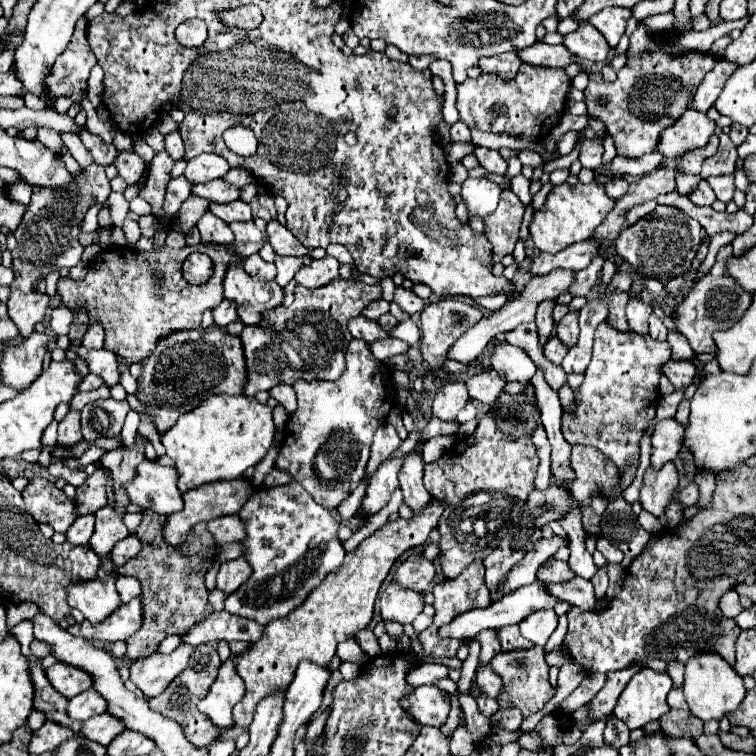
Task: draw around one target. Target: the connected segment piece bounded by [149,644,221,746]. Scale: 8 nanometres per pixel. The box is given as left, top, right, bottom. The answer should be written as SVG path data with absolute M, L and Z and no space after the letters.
M203 644L199 648L195 648L195 652L189 658L187 668L173 678L173 682L165 688L163 694L155 696L149 700L149 708L163 714L163 716L171 716L173 720L177 720L183 726L183 732L187 736L187 740L195 746L209 746L211 742L215 742L215 728L211 728L211 722L207 720L207 716L203 716L197 710L197 702L207 696L207 688L215 682L217 670L221 666L219 654L215 650L213 644Z

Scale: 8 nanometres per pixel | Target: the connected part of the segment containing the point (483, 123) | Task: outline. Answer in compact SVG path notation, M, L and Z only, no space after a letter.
M523 64L517 76L509 82L503 82L497 74L481 74L475 80L467 78L457 86L457 110L469 128L493 134L527 134L533 138L545 138L565 112L569 88L571 78L563 68Z

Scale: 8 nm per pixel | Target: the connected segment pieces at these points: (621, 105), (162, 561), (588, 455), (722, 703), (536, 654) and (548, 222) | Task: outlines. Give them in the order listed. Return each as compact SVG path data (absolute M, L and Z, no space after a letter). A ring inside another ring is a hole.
M639 24L637 30L631 34L629 60L625 68L617 72L617 80L613 84L607 84L601 78L599 70L591 70L589 86L583 92L587 114L605 122L607 134L611 134L611 138L615 140L615 148L619 156L639 158L643 154L655 152L655 144L659 142L659 132L667 128L667 124L673 124L687 110L687 100L691 100L691 96L695 94L699 80L703 80L703 76L717 62L715 56L701 54L701 52L685 52L681 56L669 56L661 52L641 54L641 50L651 40L663 44L667 42L667 36L653 34ZM601 96L607 100L607 106L597 104L597 98Z
M143 510L143 520L135 530L135 536L141 538L143 548L127 564L115 568L119 576L135 576L141 582L143 624L131 638L127 638L125 656L129 660L153 654L163 638L167 638L169 634L179 634L183 632L183 628L191 628L191 624L197 624L213 612L211 604L207 602L205 572L211 568L217 544L209 534L207 524L195 524L191 536L187 538L187 544L183 544L183 548L171 548L163 540L163 520L165 516Z
M576 444L572 447L571 468L575 478L567 482L567 488L583 504L591 500L591 492L595 492L595 488L603 488L603 492L611 492L611 488L615 488L619 472L615 472L615 464L601 454L603 452L593 446Z
M699 652L685 664L683 692L691 712L703 722L707 722L707 720L721 720L725 714L733 712L741 704L747 690L743 686L743 678L717 652Z
M533 646L527 650L513 650L513 652L499 652L491 660L491 668L503 680L503 692L499 696L499 706L519 708L523 712L523 718L539 712L545 706L545 702L555 694L547 678L547 662L545 662L545 654L541 646Z
M563 182L559 186L553 186L543 208L533 214L533 222L529 226L529 234L533 238L535 248L541 252L555 254L575 242L591 238L593 230L603 222L603 218L609 214L609 210L613 206L615 206L615 200L609 198L603 192L603 186L599 186L595 182L591 182L591 184L577 182L573 186Z

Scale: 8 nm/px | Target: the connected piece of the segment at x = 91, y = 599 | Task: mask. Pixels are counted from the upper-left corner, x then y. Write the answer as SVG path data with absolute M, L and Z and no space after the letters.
M115 576L79 580L79 584L67 586L67 604L79 610L91 624L103 622L115 608L119 608L119 592L115 588Z

